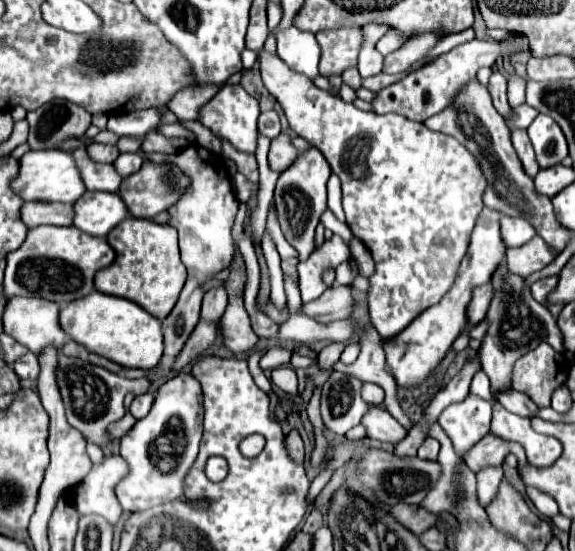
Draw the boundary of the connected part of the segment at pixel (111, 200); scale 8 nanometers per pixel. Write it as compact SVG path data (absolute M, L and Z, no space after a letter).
M86 192L74 204L74 226L94 236L106 236L130 216L124 200L112 192Z

